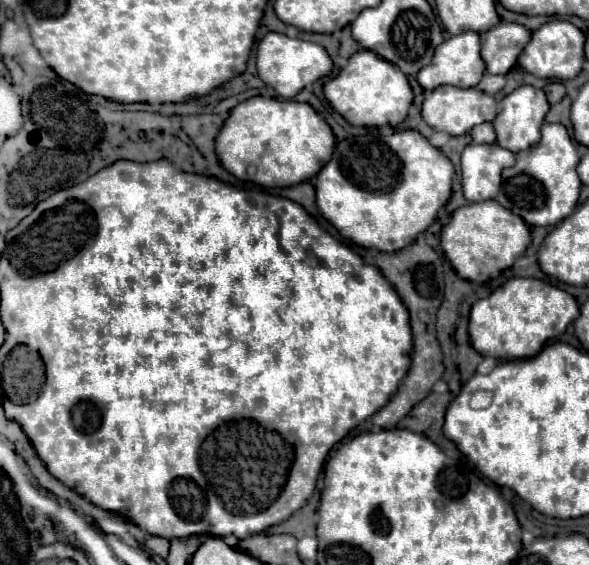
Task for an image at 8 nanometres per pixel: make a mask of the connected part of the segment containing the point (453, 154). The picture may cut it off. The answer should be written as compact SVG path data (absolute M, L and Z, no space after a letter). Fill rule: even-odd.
M470 135L452 137L452 139L442 147L442 153L452 161L452 165L454 165L456 169L460 169L460 145L462 145L462 149L464 149L464 147L466 147L466 145L470 145L470 143L472 143Z

